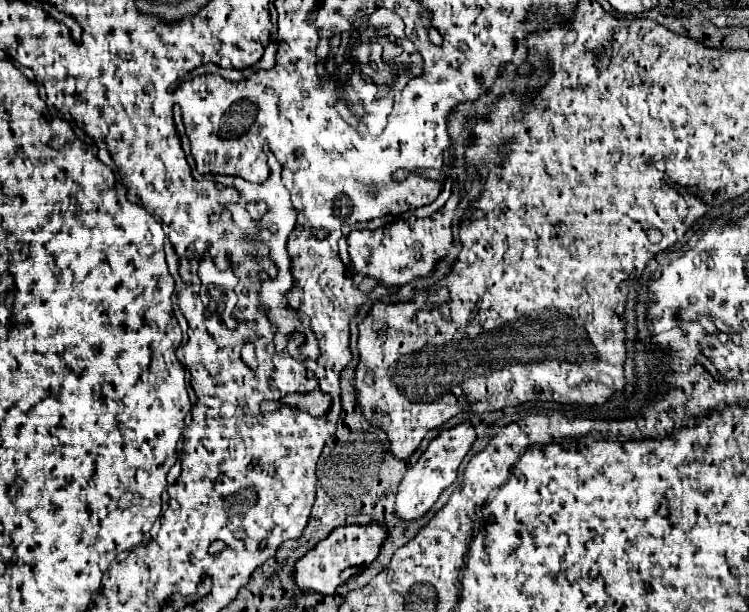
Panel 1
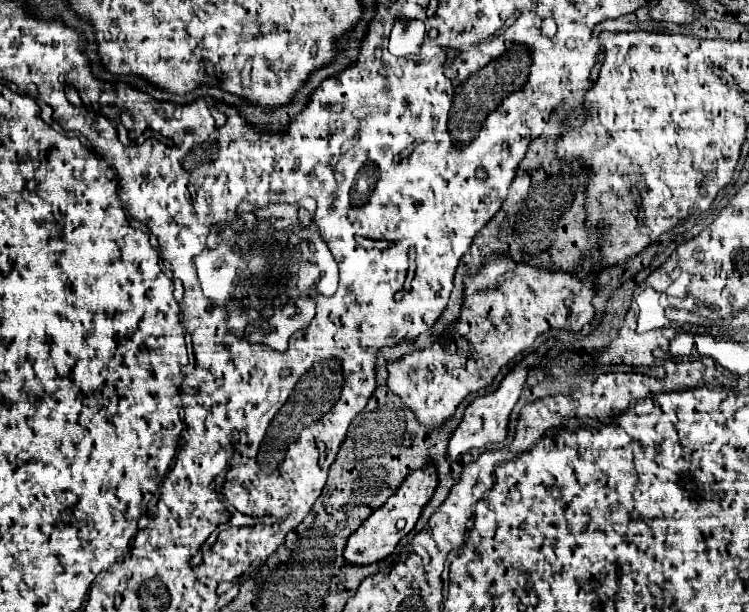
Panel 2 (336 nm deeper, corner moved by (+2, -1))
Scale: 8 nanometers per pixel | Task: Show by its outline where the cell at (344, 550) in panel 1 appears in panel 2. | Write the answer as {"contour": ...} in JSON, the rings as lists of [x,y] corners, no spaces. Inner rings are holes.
{"contour":[[[430,466],[430,470],[414,470],[414,474],[410,474],[410,478],[406,478],[406,482],[402,482],[400,490],[388,498],[388,502],[376,510],[348,540],[346,550],[344,550],[344,558],[350,564],[356,566],[364,566],[364,564],[374,564],[384,560],[386,556],[390,556],[396,548],[396,544],[416,526],[422,508],[426,506],[426,502],[430,502],[430,494],[434,494],[438,486],[438,474],[434,474],[434,466]]]}

